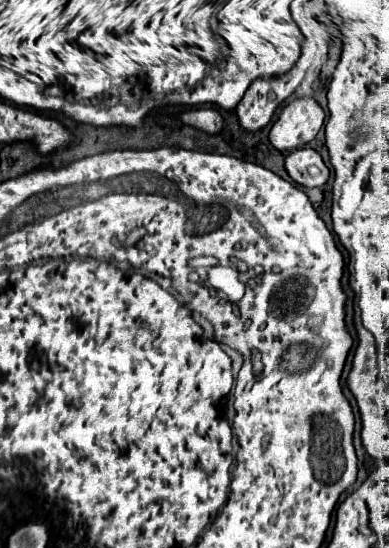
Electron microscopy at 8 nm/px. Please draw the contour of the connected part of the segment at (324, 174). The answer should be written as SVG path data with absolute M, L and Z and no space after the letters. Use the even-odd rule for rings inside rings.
M300 147L300 149L294 149L288 157L286 157L286 163L284 163L290 179L302 187L320 187L326 183L328 179L328 169L326 165L322 163L322 157L310 149L310 147ZM310 165L316 165L320 169L320 175L312 177L308 173L308 167Z

